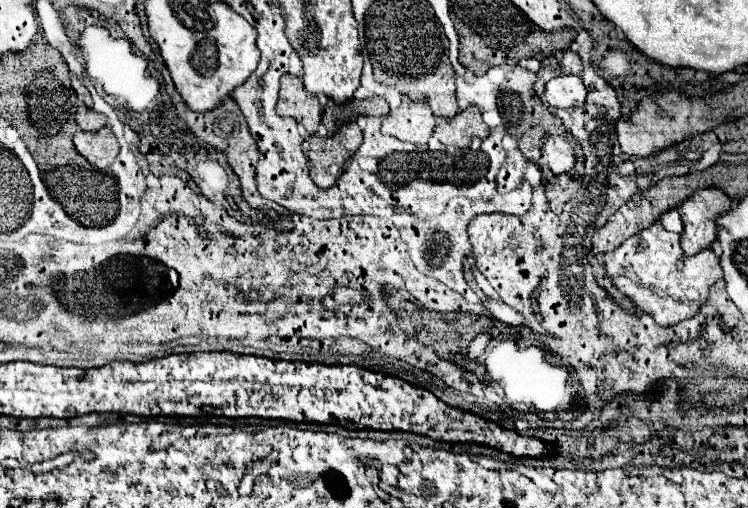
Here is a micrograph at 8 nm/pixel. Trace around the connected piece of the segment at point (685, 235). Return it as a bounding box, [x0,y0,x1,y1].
[680,186,732,254]

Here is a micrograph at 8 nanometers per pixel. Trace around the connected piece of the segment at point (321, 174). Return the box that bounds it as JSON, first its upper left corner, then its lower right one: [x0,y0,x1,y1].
[304,122,362,188]

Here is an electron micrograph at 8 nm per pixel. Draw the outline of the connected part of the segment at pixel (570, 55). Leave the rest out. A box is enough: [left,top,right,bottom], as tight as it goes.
[560,50,582,74]

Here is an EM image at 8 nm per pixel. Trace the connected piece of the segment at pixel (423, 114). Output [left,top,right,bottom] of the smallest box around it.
[382,96,436,146]

